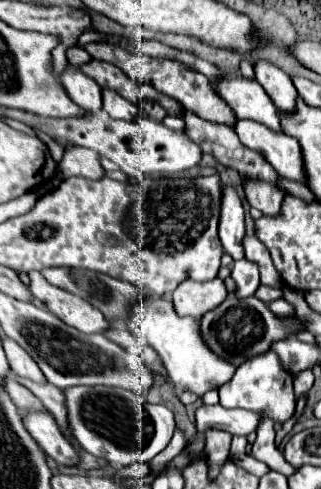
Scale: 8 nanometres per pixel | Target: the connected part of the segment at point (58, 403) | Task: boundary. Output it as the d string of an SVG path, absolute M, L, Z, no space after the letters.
M17 378L19 384L23 384L25 388L29 388L41 402L43 406L55 416L55 420L69 432L69 424L67 424L67 408L65 408L65 396L63 390L53 388L53 384L49 382L33 382L33 380L25 380L25 378Z

